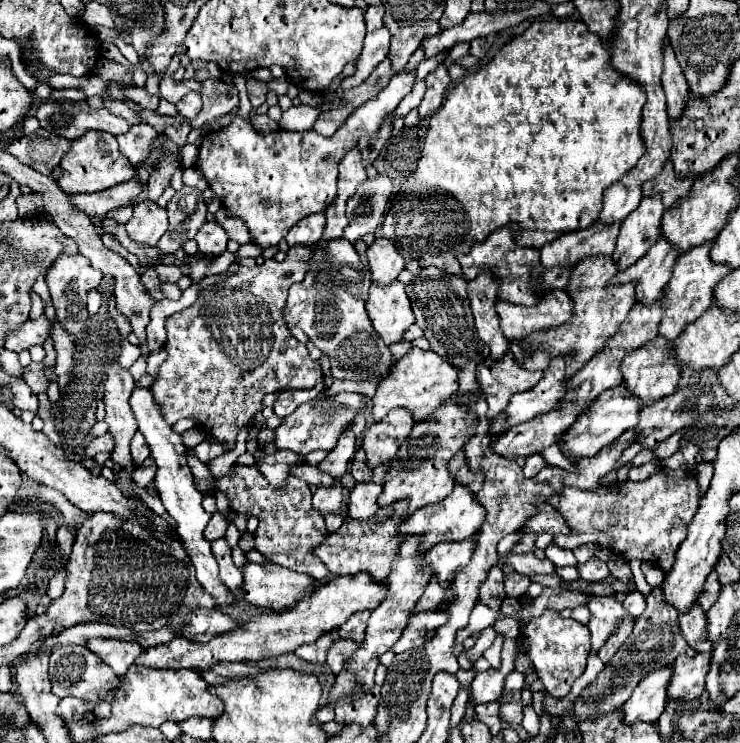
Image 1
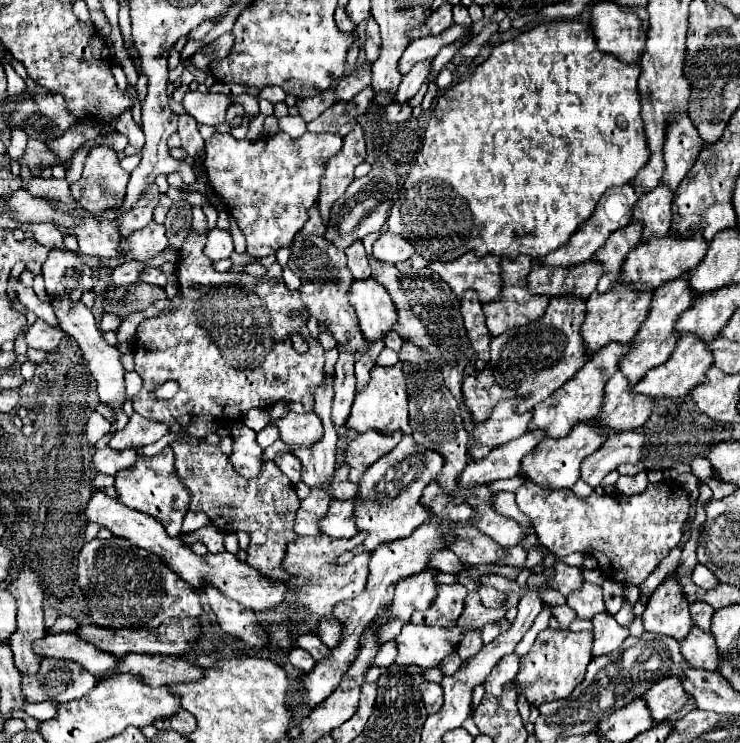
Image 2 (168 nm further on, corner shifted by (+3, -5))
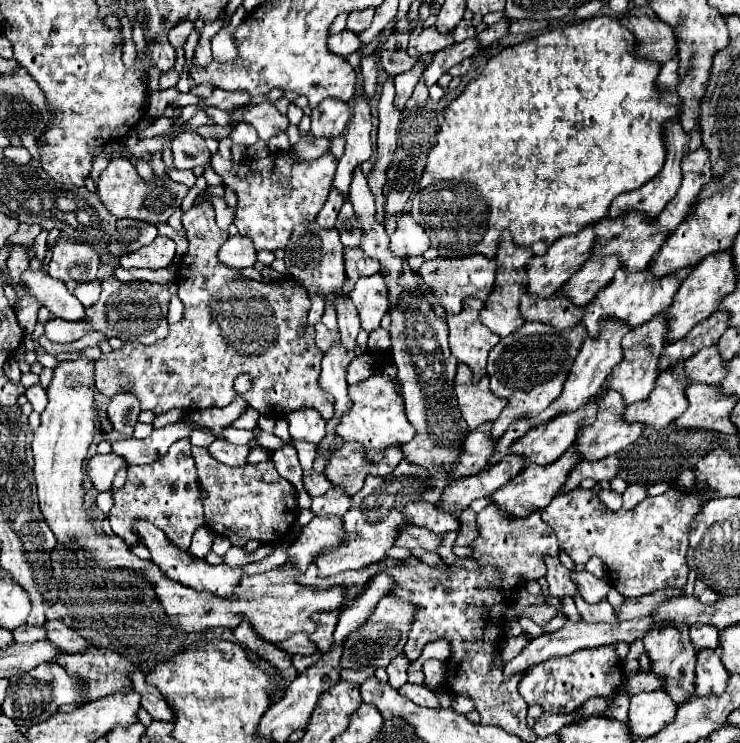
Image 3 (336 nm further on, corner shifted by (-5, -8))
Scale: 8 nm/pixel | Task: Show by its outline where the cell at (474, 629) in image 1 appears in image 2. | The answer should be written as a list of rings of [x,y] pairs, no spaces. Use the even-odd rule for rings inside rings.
[[[409,622],[395,638],[399,646],[399,654],[395,662],[417,664],[423,668],[439,666],[439,662],[445,656],[457,652],[465,632],[467,628],[463,626],[451,626],[449,630],[445,630],[445,628],[433,628],[433,626],[417,626]]]

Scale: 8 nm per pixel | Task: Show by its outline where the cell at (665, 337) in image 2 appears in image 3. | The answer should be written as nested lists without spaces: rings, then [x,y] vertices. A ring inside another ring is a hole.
[[[665,313],[655,317],[653,321],[631,329],[625,337],[623,337],[623,361],[613,369],[613,373],[605,379],[605,385],[609,391],[617,391],[621,393],[625,405],[631,405],[635,401],[643,401],[645,397],[649,397],[649,393],[653,391],[655,379],[659,375],[657,371],[657,363],[659,363],[659,355],[665,347],[665,333],[667,333],[667,317]]]

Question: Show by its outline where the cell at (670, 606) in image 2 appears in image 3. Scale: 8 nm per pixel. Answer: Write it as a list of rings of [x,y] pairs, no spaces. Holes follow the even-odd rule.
[[[655,625],[655,629],[651,629],[643,637],[643,645],[645,645],[645,651],[651,661],[651,671],[665,681],[663,691],[669,693],[671,701],[681,705],[681,703],[687,703],[691,697],[695,697],[693,681],[695,681],[695,655],[697,653],[695,653],[693,645],[689,643],[689,635],[681,635],[679,627],[675,627],[675,625],[665,625],[661,629],[659,629],[659,625]]]

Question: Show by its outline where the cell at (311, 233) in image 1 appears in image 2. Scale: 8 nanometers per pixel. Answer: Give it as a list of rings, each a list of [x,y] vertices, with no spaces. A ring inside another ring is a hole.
[[[313,206],[309,210],[309,220],[305,222],[305,226],[301,228],[299,234],[317,234],[317,236],[323,236],[325,234],[325,224],[321,220],[321,214],[319,214],[319,208]]]

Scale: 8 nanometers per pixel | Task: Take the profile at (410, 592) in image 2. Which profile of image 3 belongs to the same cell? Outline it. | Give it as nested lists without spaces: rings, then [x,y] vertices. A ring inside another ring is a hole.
[[[385,595],[379,603],[377,609],[371,613],[369,621],[361,625],[361,629],[355,629],[349,633],[343,645],[343,655],[341,655],[341,667],[343,669],[365,669],[365,667],[387,667],[393,657],[397,657],[405,643],[407,643],[407,633],[413,623],[413,615],[417,609],[413,605],[407,605],[405,601],[397,601],[397,597]]]

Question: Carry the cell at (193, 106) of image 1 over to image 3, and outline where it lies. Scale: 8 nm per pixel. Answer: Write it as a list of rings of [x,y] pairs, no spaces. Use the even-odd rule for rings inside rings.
[[[185,131],[171,141],[173,167],[175,169],[193,169],[197,165],[207,165],[211,155],[205,145],[205,139],[195,131]]]

